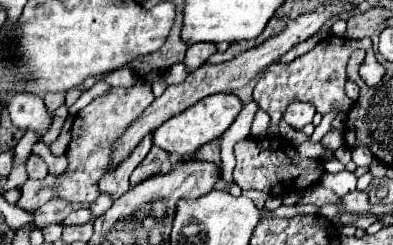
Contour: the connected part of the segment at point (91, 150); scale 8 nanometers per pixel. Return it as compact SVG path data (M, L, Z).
M150 71L148 75L140 77L140 81L134 87L130 87L130 89L116 87L108 95L96 97L90 105L80 109L78 115L74 117L74 125L72 125L72 141L68 147L68 169L62 175L46 175L40 181L28 179L22 187L22 197L16 205L25 211L35 212L46 201L50 201L54 197L64 197L68 201L94 201L100 195L98 181L110 169L112 143L116 143L116 139L120 139L120 135L124 135L124 131L130 127L130 123L134 119L138 119L146 107L152 105L152 101L154 101L154 99L150 99L152 83L154 83L154 79L160 77L160 73L162 71Z

